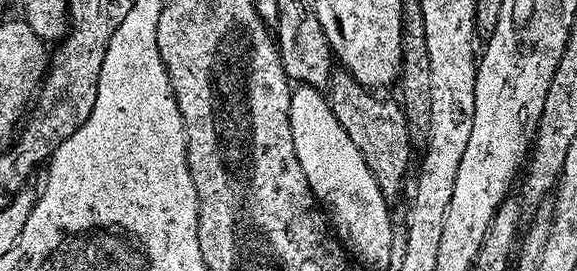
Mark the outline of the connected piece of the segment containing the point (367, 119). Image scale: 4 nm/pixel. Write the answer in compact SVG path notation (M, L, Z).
M337 68L331 79L328 80L326 90L328 105L334 111L334 119L342 123L346 135L358 151L362 151L362 159L366 159L366 167L374 175L378 187L384 192L384 198L390 203L404 189L404 180L408 177L408 160L414 154L414 146L410 139L410 131L406 127L406 115L399 102L388 95L367 89L354 75Z

